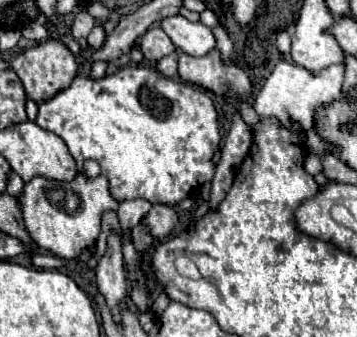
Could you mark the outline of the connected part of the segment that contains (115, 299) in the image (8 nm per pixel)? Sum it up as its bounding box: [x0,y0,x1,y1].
[95,233,129,321]

